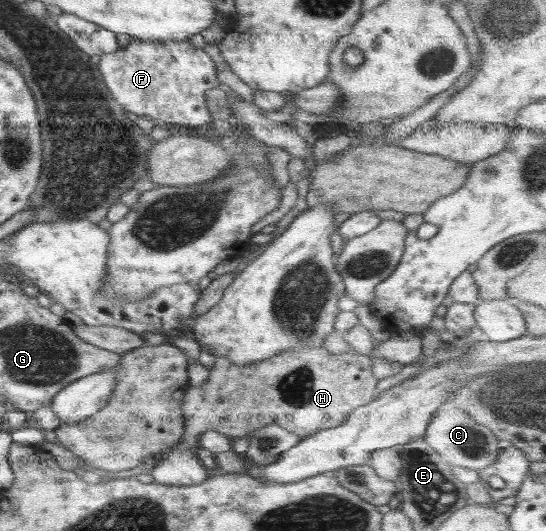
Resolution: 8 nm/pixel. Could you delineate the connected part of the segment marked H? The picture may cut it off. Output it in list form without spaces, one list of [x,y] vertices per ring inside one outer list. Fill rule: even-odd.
[[[323,346],[321,348],[299,347],[291,351],[277,353],[259,363],[236,365],[227,357],[217,357],[210,370],[209,379],[203,385],[193,385],[185,392],[182,401],[185,419],[182,439],[173,450],[191,450],[200,448],[200,435],[214,430],[231,439],[248,437],[248,433],[256,431],[267,424],[277,422],[281,427],[304,439],[323,429],[332,429],[347,420],[354,409],[369,404],[378,395],[378,379],[371,369],[371,358],[368,354],[348,351],[331,354]]]

